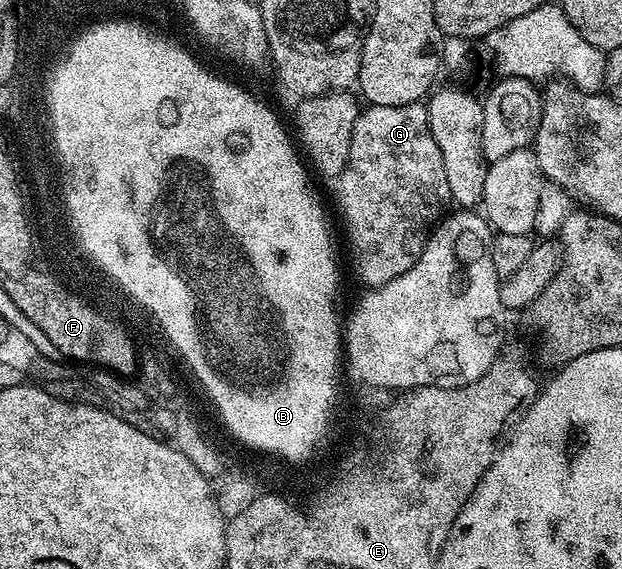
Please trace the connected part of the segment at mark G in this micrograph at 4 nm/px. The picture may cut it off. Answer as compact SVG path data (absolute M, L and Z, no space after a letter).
M422 102L364 106L353 125L347 168L337 183L339 211L351 238L360 281L374 289L413 269L429 232L444 218L451 203L445 161L433 141L426 106Z

